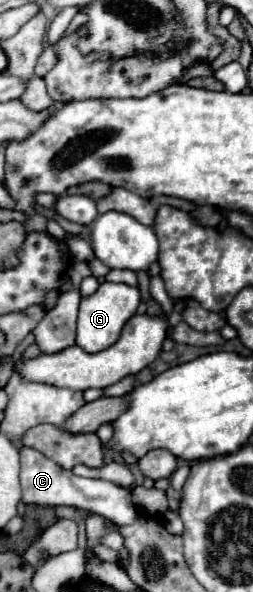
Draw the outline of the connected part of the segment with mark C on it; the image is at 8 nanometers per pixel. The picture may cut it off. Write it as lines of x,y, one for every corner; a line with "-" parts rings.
22,447
20,449
20,483
22,483
22,501
24,503
38,503
38,505
70,505
94,511
96,515
102,515
106,519
112,519
118,525
130,525
134,519
138,519
138,511
130,499
130,491
124,487
118,487
110,481
102,479
86,479
76,477
72,471
66,471
58,467
54,461
38,453
36,449

